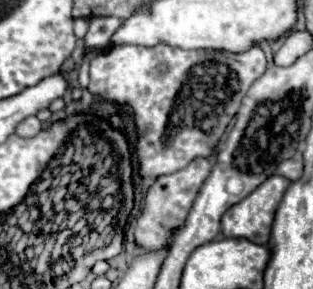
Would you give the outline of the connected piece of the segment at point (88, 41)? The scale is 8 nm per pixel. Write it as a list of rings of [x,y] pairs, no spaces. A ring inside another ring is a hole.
[[[112,16],[112,18],[94,18],[90,20],[88,34],[84,38],[84,52],[94,52],[94,54],[106,54],[112,48],[112,36],[114,32],[122,26],[122,20]]]

